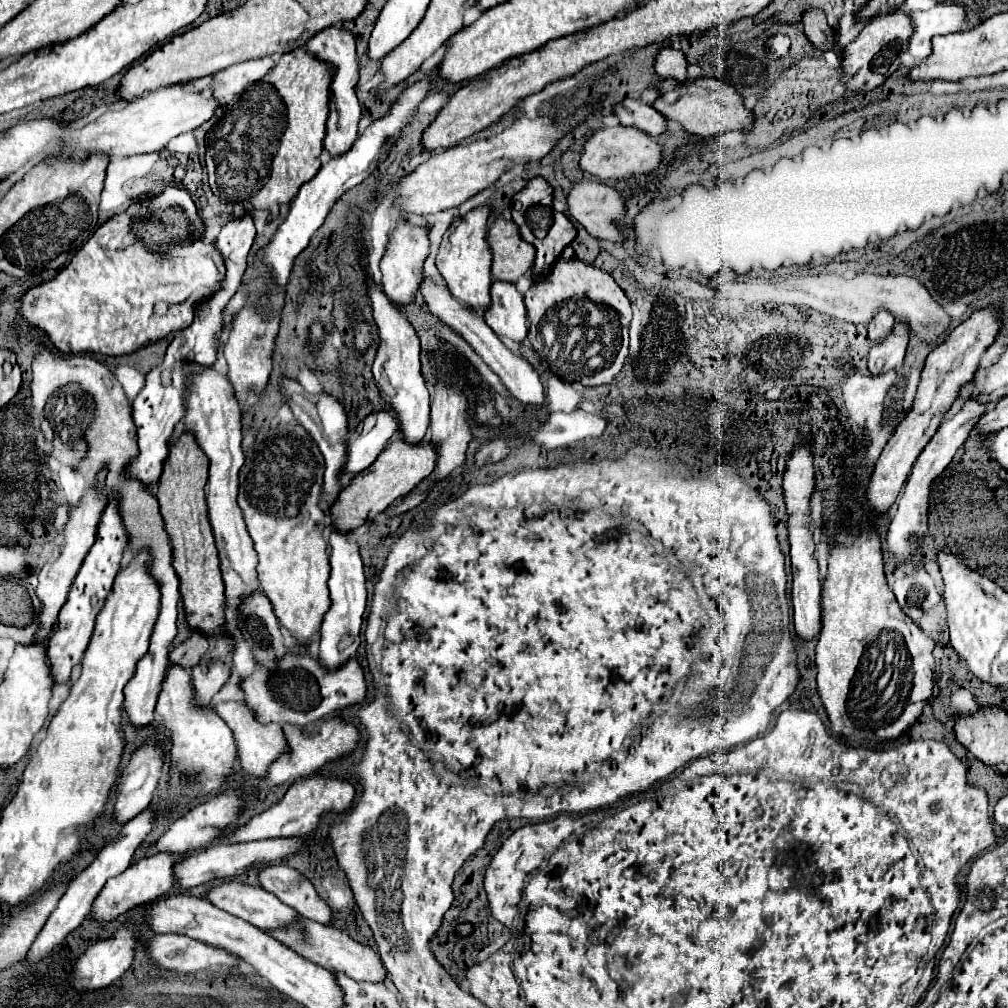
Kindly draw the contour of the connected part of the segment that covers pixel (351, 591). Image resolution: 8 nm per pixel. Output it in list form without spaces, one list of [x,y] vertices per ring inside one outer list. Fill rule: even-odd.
[[[332,529],[330,545],[332,545],[332,555],[330,555],[332,571],[328,587],[330,587],[332,607],[322,621],[320,661],[326,669],[338,669],[342,663],[346,663],[346,659],[352,659],[356,655],[356,649],[360,645],[360,625],[362,625],[362,615],[366,611],[366,577],[358,545],[350,533],[340,533]]]

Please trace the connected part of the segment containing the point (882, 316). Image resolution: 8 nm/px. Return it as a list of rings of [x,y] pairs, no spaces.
[[[880,311],[872,321],[870,321],[870,327],[868,327],[868,337],[874,341],[874,343],[880,343],[880,339],[884,339],[886,335],[890,335],[890,331],[894,329],[894,317],[886,311]]]

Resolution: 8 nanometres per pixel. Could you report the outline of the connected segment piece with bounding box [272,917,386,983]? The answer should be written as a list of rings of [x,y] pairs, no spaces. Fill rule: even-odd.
[[[300,917],[300,925],[288,927],[284,931],[274,931],[272,937],[276,937],[282,943],[286,943],[288,947],[298,951],[306,959],[314,961],[316,965],[326,967],[330,973],[342,971],[344,975],[348,975],[348,977],[352,977],[356,981],[374,981],[374,983],[382,983],[386,979],[386,971],[384,971],[384,965],[380,961],[380,955],[372,947],[354,941],[352,937],[348,937],[340,929],[324,927],[324,925],[316,923],[316,921]]]

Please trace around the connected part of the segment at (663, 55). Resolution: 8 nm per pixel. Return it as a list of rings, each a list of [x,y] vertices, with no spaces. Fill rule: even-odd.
[[[662,47],[656,55],[654,69],[660,79],[676,79],[676,81],[686,81],[686,59],[680,49],[674,47]]]

